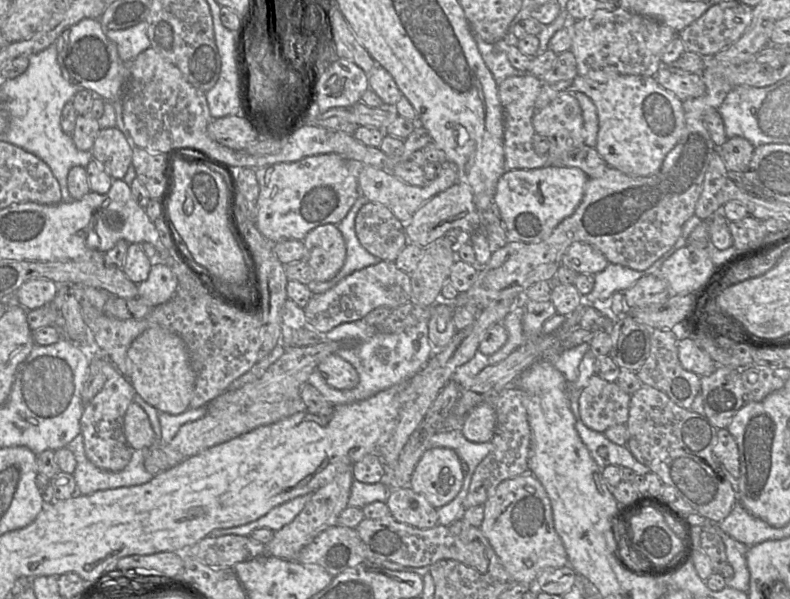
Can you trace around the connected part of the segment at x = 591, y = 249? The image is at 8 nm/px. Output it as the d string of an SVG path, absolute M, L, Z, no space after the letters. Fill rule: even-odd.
M584 242L572 243L562 257L562 264L577 273L595 275L609 264L594 246Z

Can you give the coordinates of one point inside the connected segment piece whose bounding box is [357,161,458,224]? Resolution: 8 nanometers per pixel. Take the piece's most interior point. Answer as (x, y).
(380, 186)

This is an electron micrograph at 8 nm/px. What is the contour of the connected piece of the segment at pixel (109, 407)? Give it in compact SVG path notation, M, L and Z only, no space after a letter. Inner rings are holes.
M105 358L103 373L106 377L103 388L84 407L80 419L81 434L86 457L93 464L103 470L119 472L128 465L134 451L126 441L123 420L136 391L108 358Z

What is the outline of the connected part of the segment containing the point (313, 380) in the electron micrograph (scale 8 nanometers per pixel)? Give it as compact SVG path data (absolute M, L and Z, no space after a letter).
M359 320L343 323L325 334L325 339L336 342L355 340L357 344L343 347L337 355L351 364L359 375L358 385L350 390L337 390L326 384L319 371L314 370L307 383L321 393L332 405L350 404L372 397L380 391L408 381L426 365L435 352L428 338L428 322L422 321L400 333L386 334L378 332L371 326Z

